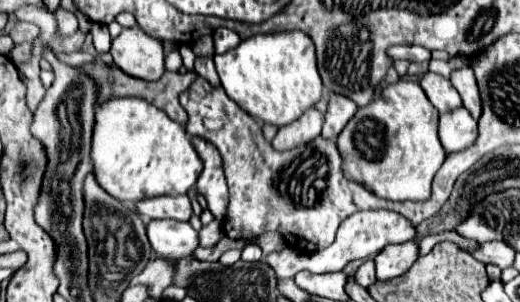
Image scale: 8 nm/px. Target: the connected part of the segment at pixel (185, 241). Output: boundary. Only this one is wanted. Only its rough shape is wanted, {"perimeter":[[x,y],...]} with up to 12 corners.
{"perimeter":[[173,219],[147,223],[157,255],[183,259],[199,247],[189,223]]}

